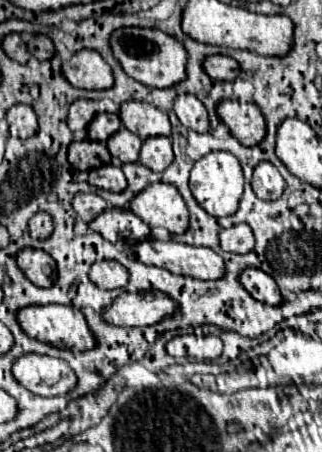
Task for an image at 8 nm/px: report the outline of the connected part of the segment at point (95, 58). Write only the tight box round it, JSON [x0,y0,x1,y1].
[61,49,113,89]

